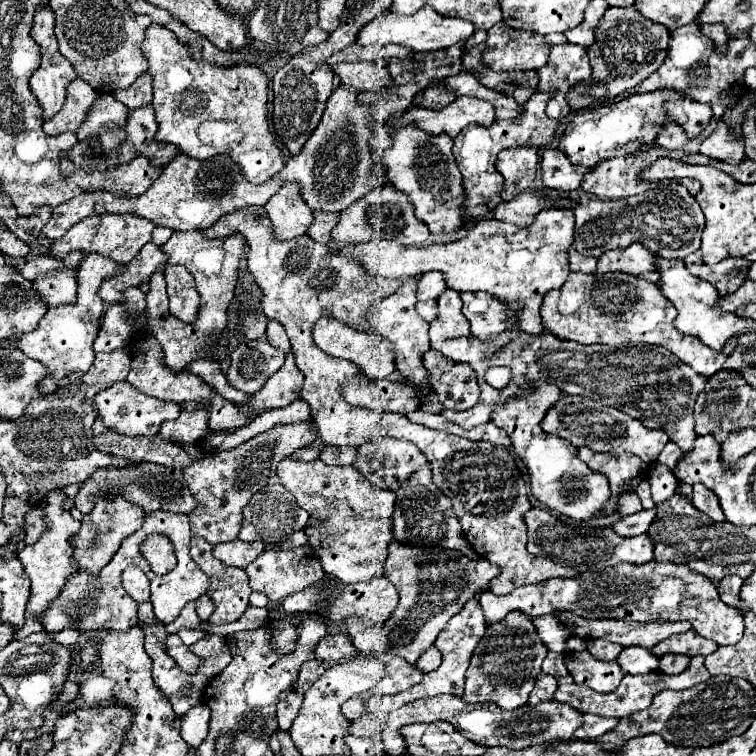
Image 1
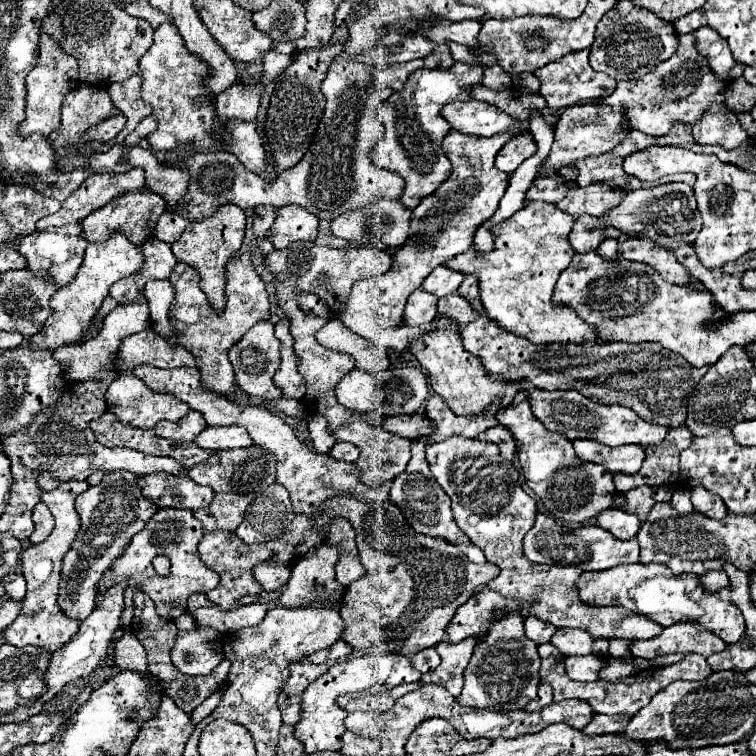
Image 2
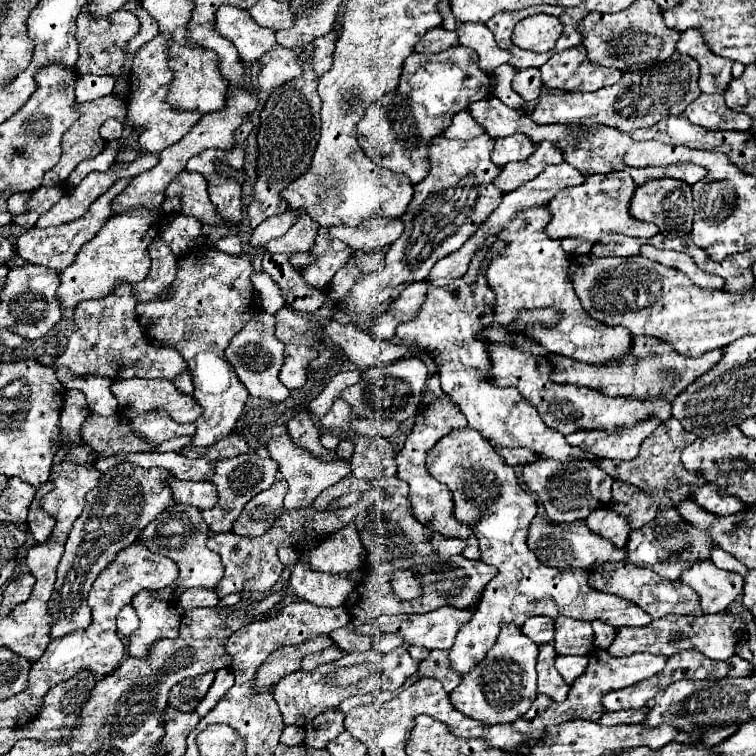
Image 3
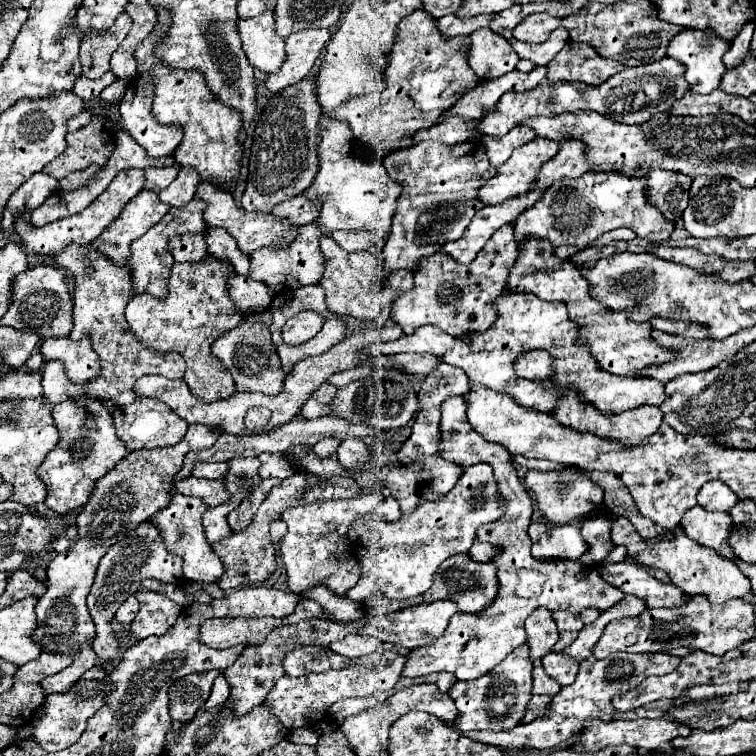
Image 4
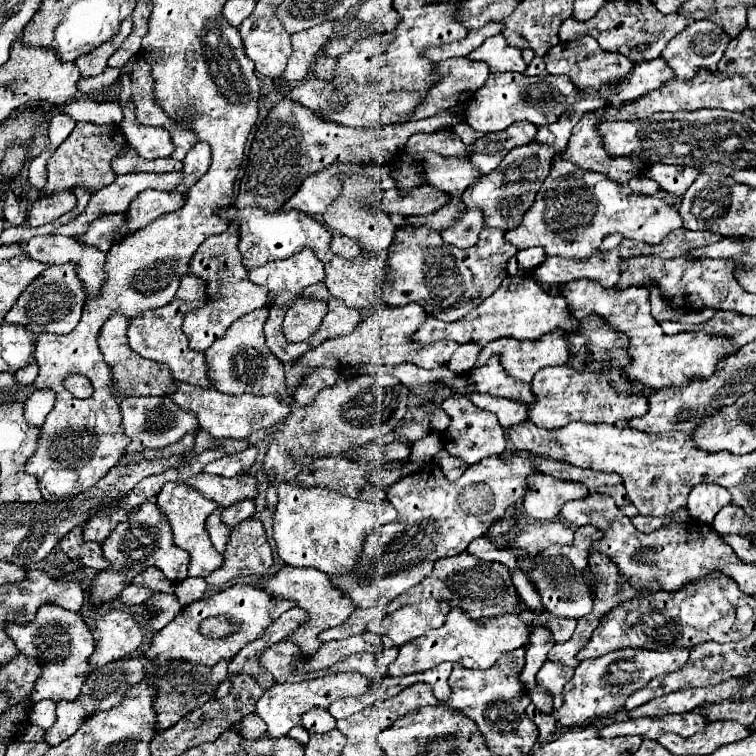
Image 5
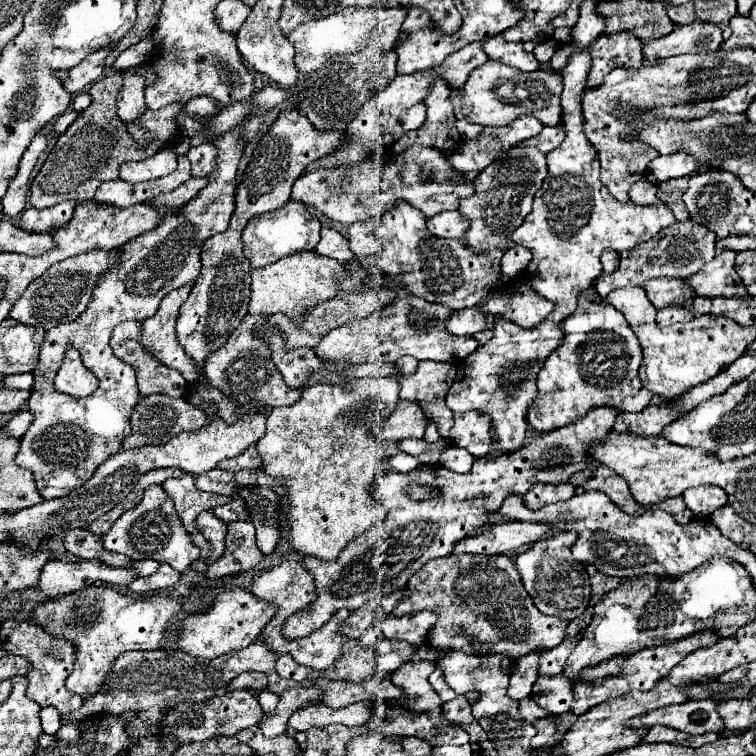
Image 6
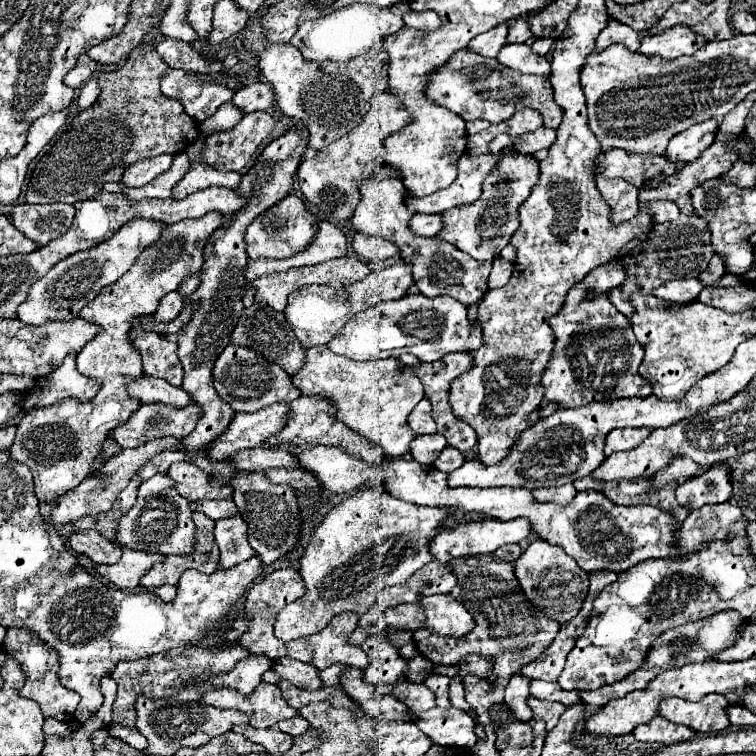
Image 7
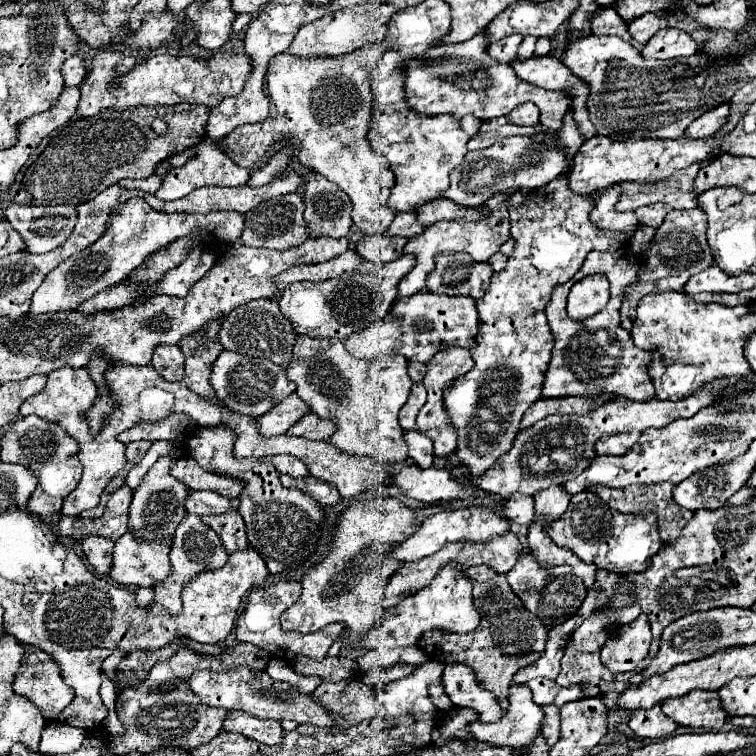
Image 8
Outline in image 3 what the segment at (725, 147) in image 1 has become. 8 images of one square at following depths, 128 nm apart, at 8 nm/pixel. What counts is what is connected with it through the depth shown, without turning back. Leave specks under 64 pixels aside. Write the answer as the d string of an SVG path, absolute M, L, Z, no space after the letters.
M702 94L694 100L692 106L686 108L684 116L702 128L708 130L736 130L736 132L746 132L750 130L750 122L748 116L744 116L742 112L732 112L722 94L716 96L708 96Z

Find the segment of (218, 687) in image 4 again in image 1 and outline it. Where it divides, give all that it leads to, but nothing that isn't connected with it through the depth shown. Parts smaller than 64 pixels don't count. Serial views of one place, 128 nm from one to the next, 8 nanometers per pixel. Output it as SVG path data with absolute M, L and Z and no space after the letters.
M198 704L196 708L188 710L182 716L182 738L192 748L198 748L208 736L208 722L210 722L210 708L206 704Z

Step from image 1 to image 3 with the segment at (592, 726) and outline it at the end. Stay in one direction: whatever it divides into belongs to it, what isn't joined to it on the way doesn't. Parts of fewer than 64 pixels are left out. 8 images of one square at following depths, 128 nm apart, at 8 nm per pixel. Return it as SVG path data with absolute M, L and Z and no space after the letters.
M640 708L636 712L604 712L602 720L598 720L598 724L640 724L640 720L644 720L644 712L646 708Z

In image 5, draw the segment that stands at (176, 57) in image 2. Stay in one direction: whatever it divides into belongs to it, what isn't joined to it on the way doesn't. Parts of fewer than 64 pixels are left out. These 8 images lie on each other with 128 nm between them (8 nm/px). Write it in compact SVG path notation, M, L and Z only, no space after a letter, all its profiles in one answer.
M126 104L126 108L124 108L124 120L120 124L120 130L122 128L124 128L124 136L126 136L128 144L132 144L136 148L136 152L146 160L168 158L174 152L170 134L164 128L138 124L132 104Z

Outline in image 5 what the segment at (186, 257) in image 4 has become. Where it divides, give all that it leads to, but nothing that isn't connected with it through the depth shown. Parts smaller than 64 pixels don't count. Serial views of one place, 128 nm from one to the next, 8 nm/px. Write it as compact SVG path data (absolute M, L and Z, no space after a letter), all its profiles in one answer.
M232 224L220 236L206 238L198 246L194 256L190 258L190 274L196 274L206 280L206 286L208 286L206 292L208 292L208 302L210 302L202 306L200 310L190 312L188 318L184 320L182 330L190 340L190 348L194 350L210 348L220 336L224 336L224 332L234 320L242 318L244 314L252 310L268 306L268 290L258 284L252 284L248 280L248 270L242 266L242 256L238 252L238 226L236 224Z

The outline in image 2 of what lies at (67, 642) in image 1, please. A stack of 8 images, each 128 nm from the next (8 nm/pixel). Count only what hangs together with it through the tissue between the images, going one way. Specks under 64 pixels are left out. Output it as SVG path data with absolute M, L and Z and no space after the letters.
M72 480L72 482L62 482L58 488L42 494L42 502L52 512L56 526L44 542L28 546L20 556L22 574L28 582L28 594L22 602L22 610L20 610L18 618L4 630L8 644L14 644L14 646L36 644L40 648L48 648L50 652L54 652L54 650L60 650L80 628L78 620L70 620L62 614L56 600L58 600L58 590L60 590L60 580L62 580L62 558L70 550L70 546L80 530L80 518L78 518L78 512L74 510L74 500L84 490L88 490L86 482Z

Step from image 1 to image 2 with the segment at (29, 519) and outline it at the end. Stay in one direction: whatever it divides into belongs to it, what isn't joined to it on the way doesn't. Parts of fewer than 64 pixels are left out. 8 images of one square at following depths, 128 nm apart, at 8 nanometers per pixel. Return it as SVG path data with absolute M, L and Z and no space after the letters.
M36 504L34 506L32 520L34 520L34 532L30 536L30 542L32 544L40 544L54 528L54 520L52 520L52 514L46 508L46 504Z

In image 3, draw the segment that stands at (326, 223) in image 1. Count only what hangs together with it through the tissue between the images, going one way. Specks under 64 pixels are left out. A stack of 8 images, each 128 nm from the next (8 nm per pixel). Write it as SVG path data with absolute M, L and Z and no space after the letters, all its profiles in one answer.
M320 228L318 236L316 236L316 244L312 248L316 262L312 266L308 266L302 276L310 286L316 286L320 290L324 290L328 286L328 282L332 280L332 276L348 262L348 258L352 256L352 250L342 244L336 238L330 238L328 228Z

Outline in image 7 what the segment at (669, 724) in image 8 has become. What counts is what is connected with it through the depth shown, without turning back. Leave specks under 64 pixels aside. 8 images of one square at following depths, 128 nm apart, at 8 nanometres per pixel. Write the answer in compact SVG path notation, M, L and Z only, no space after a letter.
M654 716L648 724L640 724L636 728L634 738L640 742L650 742L650 744L676 744L694 738L696 732L692 728L684 728L678 724L672 724L660 716Z

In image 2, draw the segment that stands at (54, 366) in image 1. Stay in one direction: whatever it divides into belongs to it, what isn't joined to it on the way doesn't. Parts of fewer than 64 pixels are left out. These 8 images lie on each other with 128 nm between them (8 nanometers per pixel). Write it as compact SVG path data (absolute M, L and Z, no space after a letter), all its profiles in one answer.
M120 234L112 236L112 240L108 240L108 244L88 244L86 256L80 266L80 272L76 274L76 280L72 284L68 284L68 288L62 288L52 296L52 300L50 300L52 314L44 322L42 330L28 340L30 348L54 352L58 348L84 342L88 328L92 324L92 318L96 316L104 298L108 296L108 288L116 280L128 278L130 274L138 272L142 268L142 262L144 260L140 256L140 246L134 246L128 238L124 238Z

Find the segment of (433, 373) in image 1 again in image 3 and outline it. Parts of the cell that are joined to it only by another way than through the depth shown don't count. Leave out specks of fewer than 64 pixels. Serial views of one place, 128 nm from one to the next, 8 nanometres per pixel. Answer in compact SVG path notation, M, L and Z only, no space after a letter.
M496 240L484 260L484 272L480 272L480 280L476 284L464 284L464 280L454 280L448 288L432 288L428 290L428 300L424 308L420 308L420 316L408 324L400 324L396 336L402 344L414 344L422 350L436 356L436 372L440 376L440 386L444 394L448 394L450 402L466 416L468 426L476 428L486 440L492 444L508 446L508 448L530 448L532 452L554 458L554 460L570 460L570 458L586 458L580 448L568 448L566 438L560 432L548 428L536 408L522 398L516 388L500 388L490 384L490 360L486 344L474 338L474 334L484 328L484 324L492 324L492 300L494 292L490 292L486 282L486 270L492 254L502 252L504 242Z

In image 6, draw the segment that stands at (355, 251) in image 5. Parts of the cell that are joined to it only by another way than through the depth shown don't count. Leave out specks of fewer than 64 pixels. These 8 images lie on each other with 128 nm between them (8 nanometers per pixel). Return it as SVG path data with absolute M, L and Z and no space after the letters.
M326 226L322 228L322 240L314 248L314 252L340 260L340 264L348 264L350 260L354 260L354 252L348 246L348 238Z

